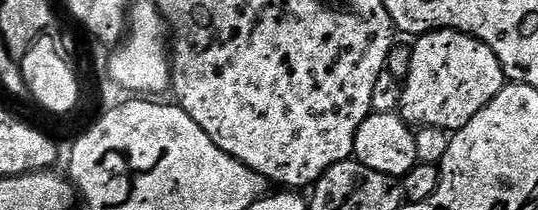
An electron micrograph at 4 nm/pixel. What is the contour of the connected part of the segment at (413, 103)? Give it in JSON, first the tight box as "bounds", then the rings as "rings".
{"bounds":[399,31,507,133],"rings":[[[430,31],[414,43],[417,44],[413,47],[413,60],[409,63],[409,80],[405,83],[399,108],[401,118],[410,125],[441,127],[455,133],[507,86],[505,70],[499,57],[483,41],[473,39],[462,31]]]}

